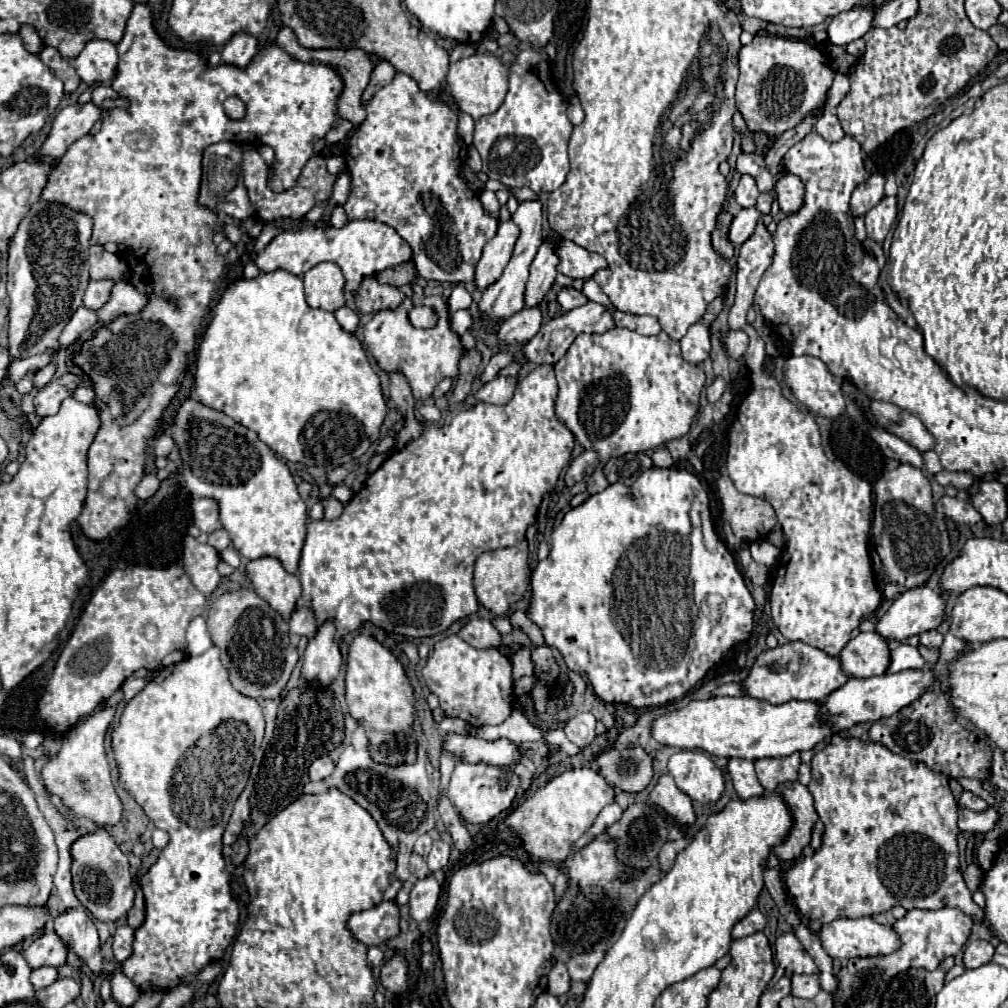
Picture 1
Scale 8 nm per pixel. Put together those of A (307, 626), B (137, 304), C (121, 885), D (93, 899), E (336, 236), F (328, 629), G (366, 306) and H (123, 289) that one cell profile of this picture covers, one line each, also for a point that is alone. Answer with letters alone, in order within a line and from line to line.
A
B H
C D
E
F
G

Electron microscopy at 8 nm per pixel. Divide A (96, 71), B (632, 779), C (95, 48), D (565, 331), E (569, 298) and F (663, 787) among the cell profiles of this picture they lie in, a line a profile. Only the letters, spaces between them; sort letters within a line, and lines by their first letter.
A C
B
D
E
F

